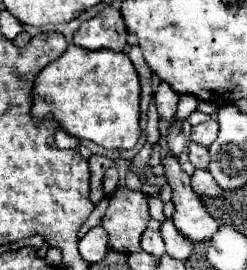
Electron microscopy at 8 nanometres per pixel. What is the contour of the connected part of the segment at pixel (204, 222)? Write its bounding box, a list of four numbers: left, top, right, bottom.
[158,120,218,242]

